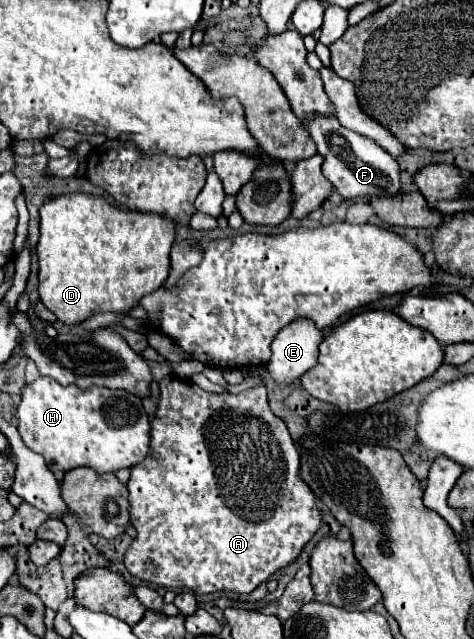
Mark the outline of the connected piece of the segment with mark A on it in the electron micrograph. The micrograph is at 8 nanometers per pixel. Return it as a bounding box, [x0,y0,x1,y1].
[125,374,321,594]

